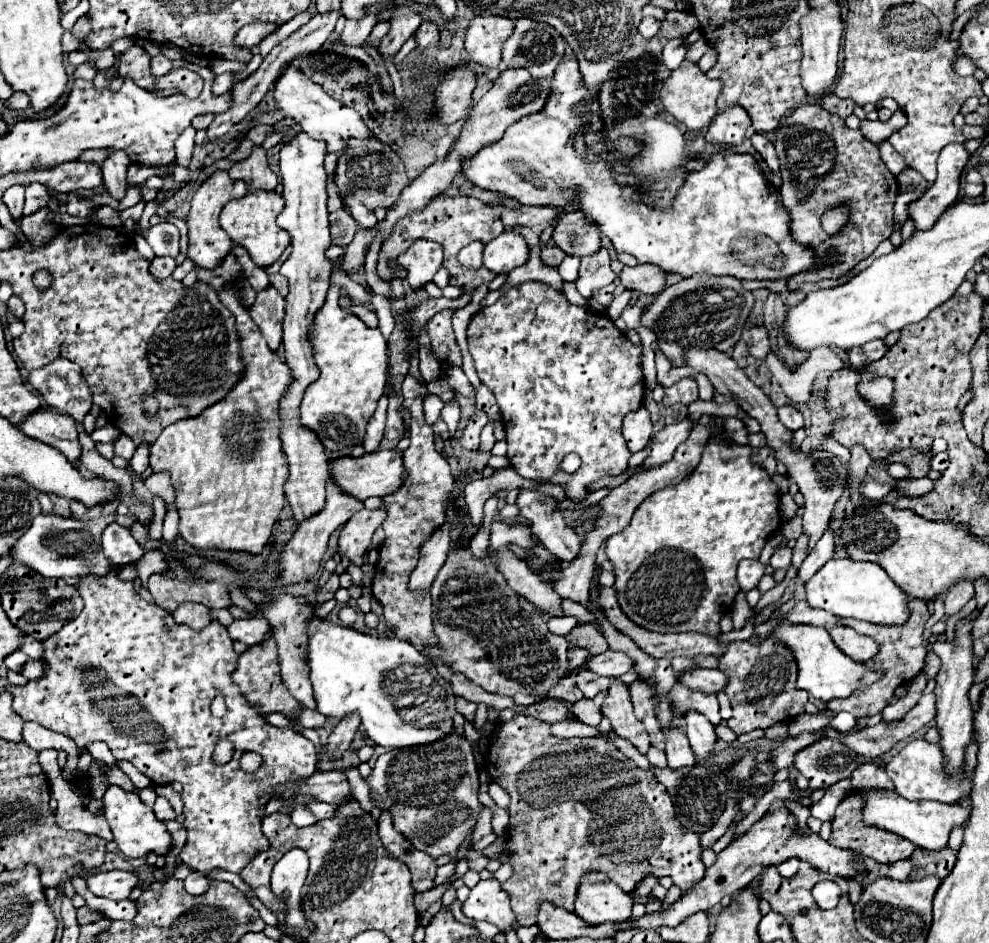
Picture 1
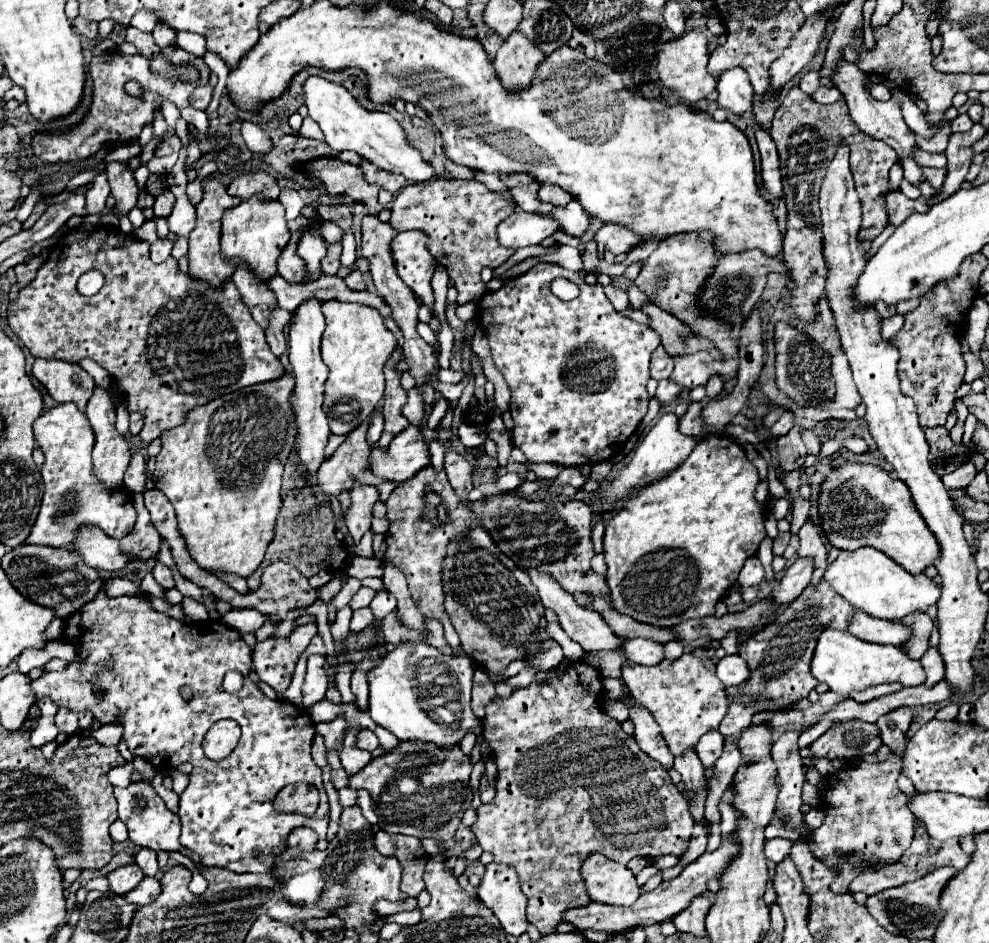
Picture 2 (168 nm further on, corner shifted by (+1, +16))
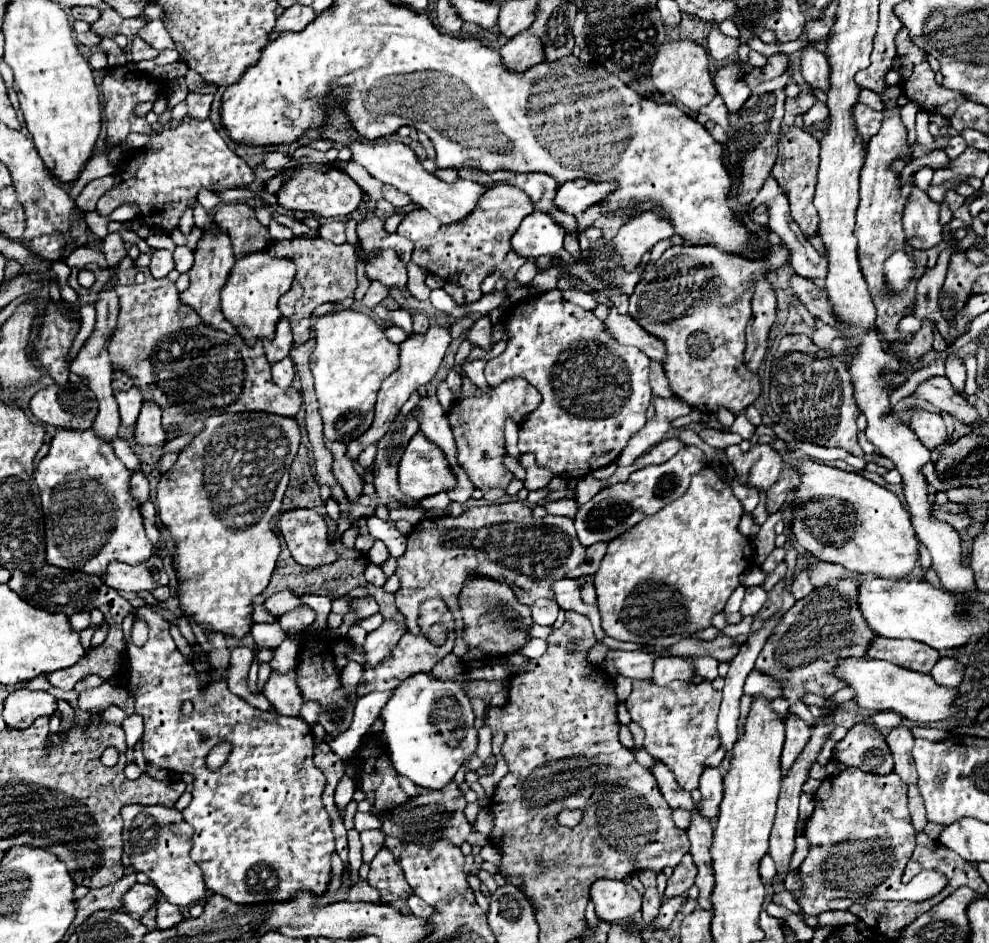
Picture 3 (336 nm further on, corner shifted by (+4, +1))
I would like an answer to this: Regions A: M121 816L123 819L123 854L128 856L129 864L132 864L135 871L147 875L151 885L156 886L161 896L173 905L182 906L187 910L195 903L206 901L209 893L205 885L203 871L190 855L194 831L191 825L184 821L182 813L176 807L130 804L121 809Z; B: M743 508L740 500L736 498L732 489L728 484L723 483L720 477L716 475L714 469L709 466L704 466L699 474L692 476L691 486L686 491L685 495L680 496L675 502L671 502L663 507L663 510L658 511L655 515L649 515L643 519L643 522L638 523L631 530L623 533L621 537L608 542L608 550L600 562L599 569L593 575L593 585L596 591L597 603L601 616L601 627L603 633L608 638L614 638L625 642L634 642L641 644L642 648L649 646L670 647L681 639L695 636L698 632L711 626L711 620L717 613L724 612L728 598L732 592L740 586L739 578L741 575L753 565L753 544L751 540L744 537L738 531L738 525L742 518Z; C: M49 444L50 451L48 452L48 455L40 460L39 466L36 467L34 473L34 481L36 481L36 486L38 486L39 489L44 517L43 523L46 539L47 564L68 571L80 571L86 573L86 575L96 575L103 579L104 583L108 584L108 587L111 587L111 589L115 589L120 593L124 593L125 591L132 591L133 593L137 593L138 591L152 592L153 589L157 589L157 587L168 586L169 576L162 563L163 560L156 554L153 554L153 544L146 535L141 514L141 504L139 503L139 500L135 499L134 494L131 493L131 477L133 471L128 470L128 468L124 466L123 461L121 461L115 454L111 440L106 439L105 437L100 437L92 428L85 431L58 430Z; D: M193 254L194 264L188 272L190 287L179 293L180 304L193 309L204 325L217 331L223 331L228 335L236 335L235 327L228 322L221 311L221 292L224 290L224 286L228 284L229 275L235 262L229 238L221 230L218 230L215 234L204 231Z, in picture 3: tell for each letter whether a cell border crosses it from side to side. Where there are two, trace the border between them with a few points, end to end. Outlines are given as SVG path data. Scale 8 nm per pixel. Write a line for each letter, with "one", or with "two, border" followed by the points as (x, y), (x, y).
A: one
B: one
C: two, border (152, 553), (146, 561), (134, 565), (114, 560), (106, 568), (101, 578)
D: one

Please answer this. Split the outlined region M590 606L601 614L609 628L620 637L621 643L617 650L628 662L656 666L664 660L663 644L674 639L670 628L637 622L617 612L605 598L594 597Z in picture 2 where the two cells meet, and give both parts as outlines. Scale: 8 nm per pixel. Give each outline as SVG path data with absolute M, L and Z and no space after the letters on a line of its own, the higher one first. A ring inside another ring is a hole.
M594 597L590 606L601 614L605 623L621 640L640 637L666 644L674 639L670 628L637 622L634 618L617 612L605 598Z
M648 638L622 639L617 648L628 662L636 662L645 666L656 666L663 657L663 644Z

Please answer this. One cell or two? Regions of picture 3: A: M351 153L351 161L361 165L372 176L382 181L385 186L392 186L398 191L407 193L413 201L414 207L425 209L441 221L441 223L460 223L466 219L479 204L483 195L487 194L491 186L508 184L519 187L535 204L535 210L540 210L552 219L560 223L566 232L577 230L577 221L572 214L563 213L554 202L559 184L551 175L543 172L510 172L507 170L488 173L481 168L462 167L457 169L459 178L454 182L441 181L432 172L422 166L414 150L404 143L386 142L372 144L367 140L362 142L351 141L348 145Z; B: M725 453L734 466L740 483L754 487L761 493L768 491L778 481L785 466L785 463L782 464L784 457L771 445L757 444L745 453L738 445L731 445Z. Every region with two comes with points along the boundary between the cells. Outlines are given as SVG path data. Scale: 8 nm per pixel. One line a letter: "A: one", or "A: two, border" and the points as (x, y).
A: two, border (459, 178), (469, 178), (490, 186)
B: one

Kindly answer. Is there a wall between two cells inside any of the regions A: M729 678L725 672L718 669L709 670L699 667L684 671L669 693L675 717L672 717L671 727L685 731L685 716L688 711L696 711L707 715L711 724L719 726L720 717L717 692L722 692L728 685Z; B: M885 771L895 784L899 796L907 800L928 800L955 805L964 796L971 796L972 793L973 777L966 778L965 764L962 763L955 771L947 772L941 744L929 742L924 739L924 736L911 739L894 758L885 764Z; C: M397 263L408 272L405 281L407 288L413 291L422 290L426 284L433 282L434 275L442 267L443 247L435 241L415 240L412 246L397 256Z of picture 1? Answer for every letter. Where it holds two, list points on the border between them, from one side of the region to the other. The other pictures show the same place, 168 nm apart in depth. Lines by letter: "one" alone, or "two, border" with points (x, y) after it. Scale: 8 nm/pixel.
A: two, border (678, 679), (686, 686), (714, 693)
B: one
C: one

